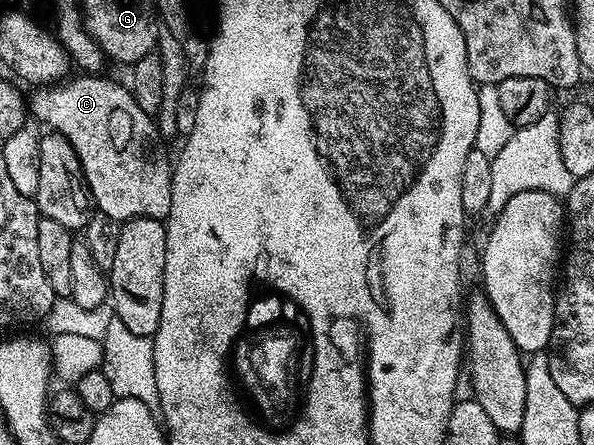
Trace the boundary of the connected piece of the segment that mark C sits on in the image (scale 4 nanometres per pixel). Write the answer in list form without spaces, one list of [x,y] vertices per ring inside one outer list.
[[[86,73],[78,78],[82,79],[71,78],[69,81],[63,81],[57,85],[39,86],[37,90],[35,90],[38,92],[36,92],[34,96],[32,94],[29,96],[29,114],[33,116],[33,118],[35,115],[35,117],[46,126],[46,129],[49,129],[53,134],[63,135],[63,137],[72,145],[72,149],[76,149],[76,157],[82,166],[82,172],[84,173],[86,184],[90,190],[93,206],[97,208],[101,214],[119,221],[125,221],[128,219],[165,220],[166,216],[170,214],[170,210],[172,209],[172,181],[174,180],[174,168],[172,166],[172,155],[169,155],[169,153],[166,152],[167,140],[161,133],[159,133],[155,116],[144,113],[144,109],[140,109],[140,105],[136,105],[134,93],[130,90],[129,86],[122,84],[121,87],[121,85],[114,79],[100,79],[102,77],[96,73]]]

